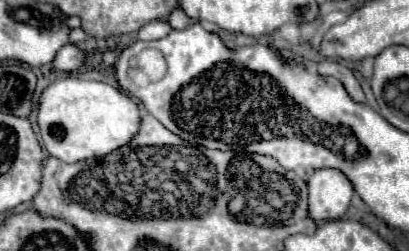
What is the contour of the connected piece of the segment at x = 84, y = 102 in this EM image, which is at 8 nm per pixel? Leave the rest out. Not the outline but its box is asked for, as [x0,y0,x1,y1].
[38,77,140,163]

